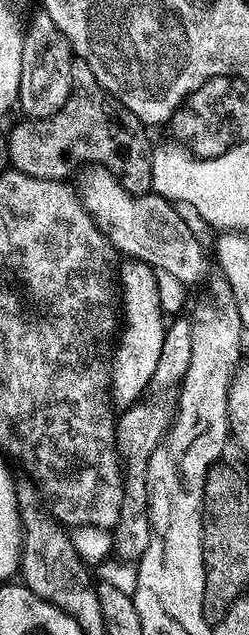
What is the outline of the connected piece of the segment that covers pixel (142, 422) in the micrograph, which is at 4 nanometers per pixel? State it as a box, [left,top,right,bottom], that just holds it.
[113,402,169,562]

